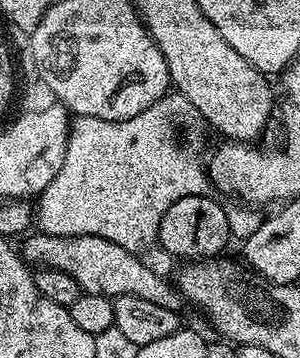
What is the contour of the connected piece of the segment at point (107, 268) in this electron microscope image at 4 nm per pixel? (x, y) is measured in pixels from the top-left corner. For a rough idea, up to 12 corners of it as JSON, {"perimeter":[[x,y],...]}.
{"perimeter":[[31,232],[27,262],[59,269],[83,293],[184,298],[139,254],[90,235]]}

